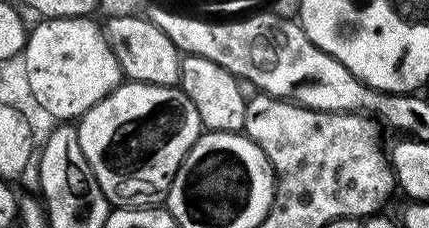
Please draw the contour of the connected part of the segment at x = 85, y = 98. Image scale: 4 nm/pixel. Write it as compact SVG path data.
M87 17L74 18L48 18L39 21L34 28L30 28L27 43L23 46L21 54L24 57L26 72L29 81L26 90L31 90L31 95L52 115L55 121L78 120L93 105L97 105L113 90L111 83L111 67L113 71L113 56L111 48L106 42L94 43L91 40L91 23Z

